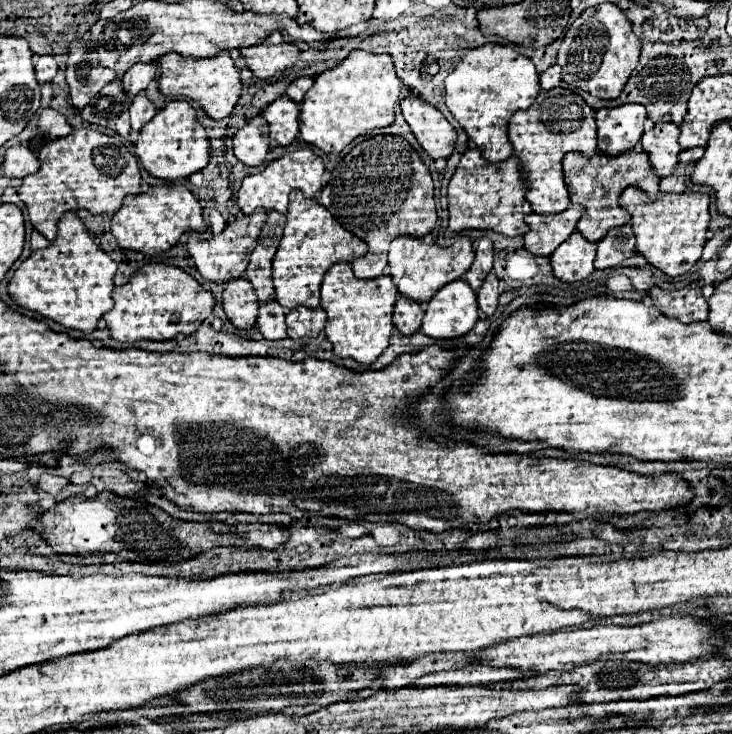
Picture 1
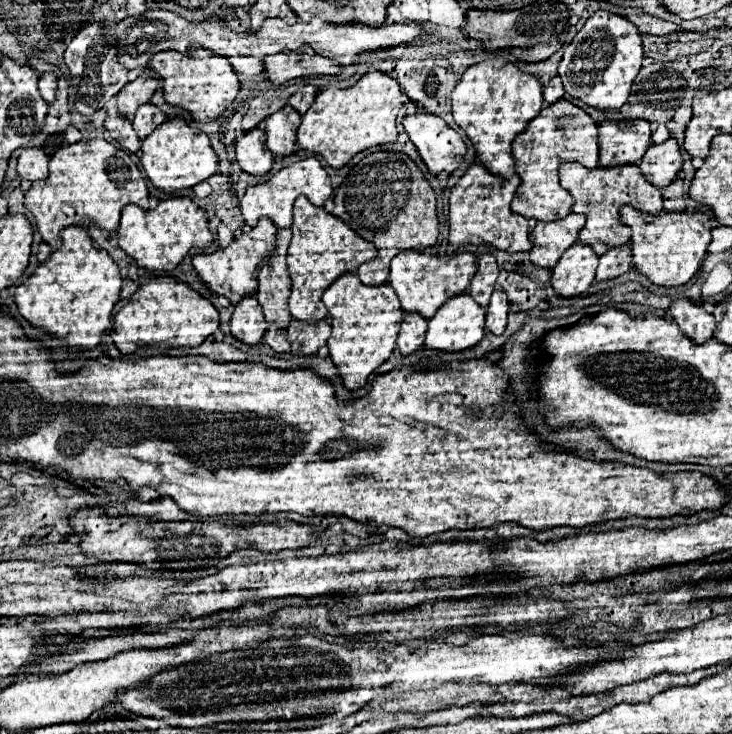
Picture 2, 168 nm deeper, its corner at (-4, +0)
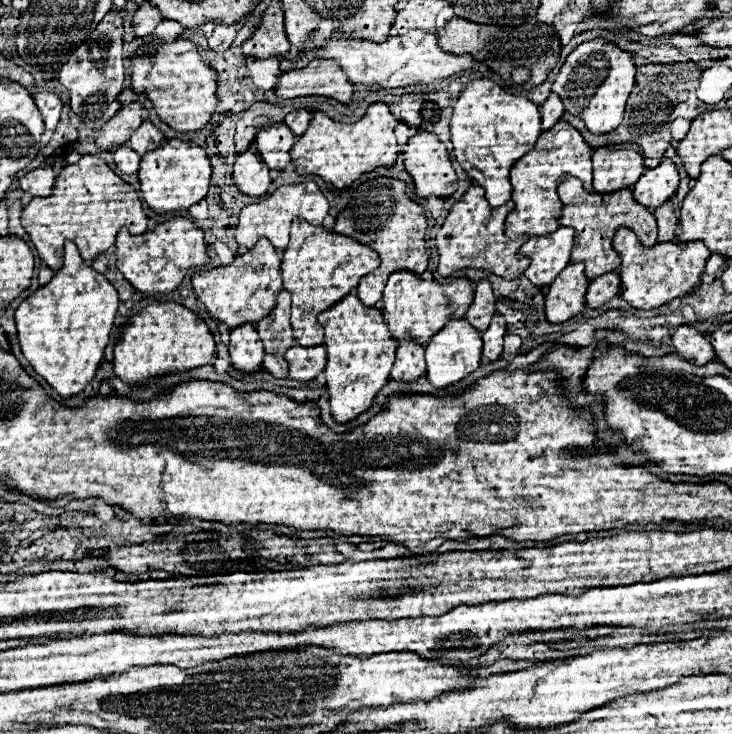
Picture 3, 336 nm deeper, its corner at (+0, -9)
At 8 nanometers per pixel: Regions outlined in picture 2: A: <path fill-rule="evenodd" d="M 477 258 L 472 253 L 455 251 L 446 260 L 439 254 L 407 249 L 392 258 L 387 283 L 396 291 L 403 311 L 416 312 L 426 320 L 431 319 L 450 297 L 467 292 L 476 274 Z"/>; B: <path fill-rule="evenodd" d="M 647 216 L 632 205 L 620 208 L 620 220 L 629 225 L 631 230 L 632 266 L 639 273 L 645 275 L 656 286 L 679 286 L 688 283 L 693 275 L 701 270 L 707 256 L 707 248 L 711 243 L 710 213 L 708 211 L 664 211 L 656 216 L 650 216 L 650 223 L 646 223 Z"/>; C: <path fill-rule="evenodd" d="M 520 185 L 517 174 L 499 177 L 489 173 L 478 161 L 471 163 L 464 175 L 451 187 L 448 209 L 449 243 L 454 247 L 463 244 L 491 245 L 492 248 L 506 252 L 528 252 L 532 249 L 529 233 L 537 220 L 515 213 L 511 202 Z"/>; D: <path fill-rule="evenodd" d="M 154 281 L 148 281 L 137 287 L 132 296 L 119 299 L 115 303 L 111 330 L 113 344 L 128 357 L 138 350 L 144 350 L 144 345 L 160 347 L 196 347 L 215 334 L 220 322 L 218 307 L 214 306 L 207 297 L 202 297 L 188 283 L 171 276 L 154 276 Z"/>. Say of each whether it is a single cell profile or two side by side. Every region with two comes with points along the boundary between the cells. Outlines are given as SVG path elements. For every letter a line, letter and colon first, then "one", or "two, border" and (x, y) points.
A: one
B: one
C: one
D: one

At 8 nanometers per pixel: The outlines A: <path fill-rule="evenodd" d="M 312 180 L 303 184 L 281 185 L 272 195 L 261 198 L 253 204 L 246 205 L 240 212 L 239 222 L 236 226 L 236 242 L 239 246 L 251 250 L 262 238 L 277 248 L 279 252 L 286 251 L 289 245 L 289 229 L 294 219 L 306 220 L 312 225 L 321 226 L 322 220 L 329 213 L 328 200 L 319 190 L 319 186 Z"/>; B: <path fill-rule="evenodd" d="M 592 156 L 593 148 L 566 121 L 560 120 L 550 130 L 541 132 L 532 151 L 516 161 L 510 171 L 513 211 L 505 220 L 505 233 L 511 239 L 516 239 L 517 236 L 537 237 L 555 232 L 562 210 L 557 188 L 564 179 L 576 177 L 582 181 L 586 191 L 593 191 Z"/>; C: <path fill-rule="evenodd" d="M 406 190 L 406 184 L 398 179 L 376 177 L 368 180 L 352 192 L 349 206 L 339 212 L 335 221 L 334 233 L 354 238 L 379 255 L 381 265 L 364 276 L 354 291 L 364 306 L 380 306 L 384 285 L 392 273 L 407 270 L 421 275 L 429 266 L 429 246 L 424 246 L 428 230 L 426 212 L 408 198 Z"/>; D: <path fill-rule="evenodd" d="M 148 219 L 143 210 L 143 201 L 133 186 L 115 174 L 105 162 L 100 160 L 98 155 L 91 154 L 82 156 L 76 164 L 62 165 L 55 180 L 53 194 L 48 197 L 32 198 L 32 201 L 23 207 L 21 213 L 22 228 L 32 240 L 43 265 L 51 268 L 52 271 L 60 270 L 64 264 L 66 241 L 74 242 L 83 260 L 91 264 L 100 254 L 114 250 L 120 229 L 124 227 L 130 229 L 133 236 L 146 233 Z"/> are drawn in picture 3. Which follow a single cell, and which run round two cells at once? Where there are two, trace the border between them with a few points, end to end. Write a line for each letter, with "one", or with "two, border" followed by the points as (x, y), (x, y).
A: one
B: one
C: one
D: one

